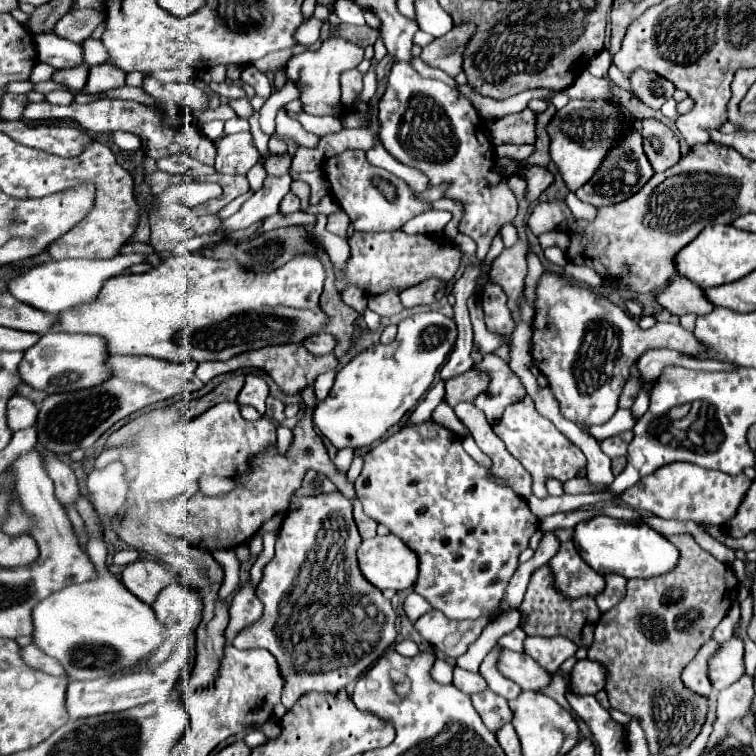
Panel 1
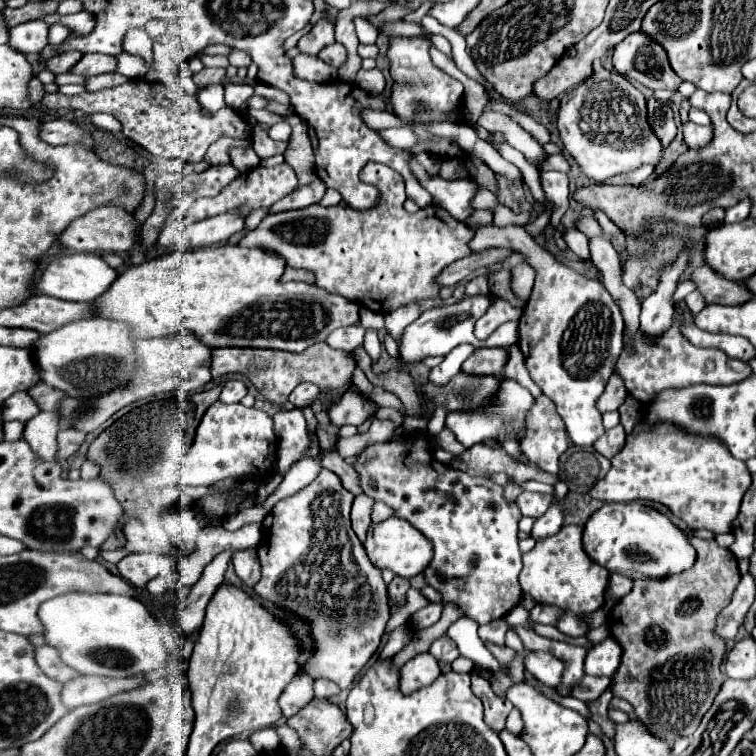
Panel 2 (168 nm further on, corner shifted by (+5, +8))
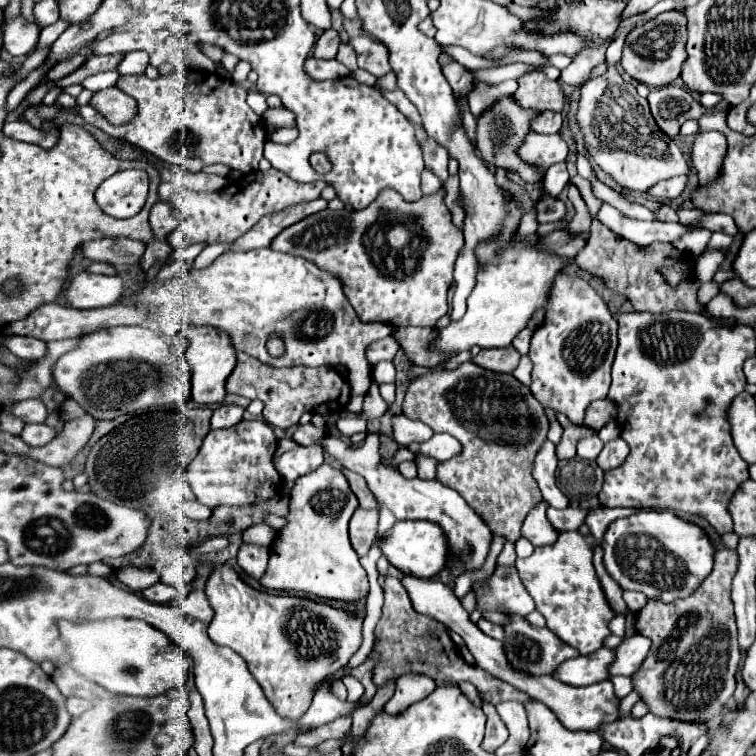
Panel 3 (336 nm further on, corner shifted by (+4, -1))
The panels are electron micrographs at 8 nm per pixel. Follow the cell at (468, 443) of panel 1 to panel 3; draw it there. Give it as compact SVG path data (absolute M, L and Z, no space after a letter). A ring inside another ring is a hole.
M422 454L415 455L415 463L417 465L418 477L422 479L434 479L434 470L438 465L438 462L430 457Z

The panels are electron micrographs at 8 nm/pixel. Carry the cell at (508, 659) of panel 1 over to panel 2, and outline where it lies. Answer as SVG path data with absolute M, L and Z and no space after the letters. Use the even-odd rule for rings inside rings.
M527 652L525 658L527 670L539 678L545 686L557 686L563 678L563 660L555 658L549 652Z

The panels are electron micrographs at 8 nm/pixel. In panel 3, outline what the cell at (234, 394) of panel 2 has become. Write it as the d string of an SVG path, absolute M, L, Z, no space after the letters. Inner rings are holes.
M222 403L214 409L214 415L212 415L212 427L214 429L220 429L220 427L232 427L236 423L240 423L244 415L244 407L240 405L228 405L228 403Z

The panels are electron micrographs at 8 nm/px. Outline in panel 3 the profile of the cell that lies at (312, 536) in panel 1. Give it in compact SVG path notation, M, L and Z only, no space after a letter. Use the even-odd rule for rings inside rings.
M324 463L316 471L296 479L290 493L288 515L284 517L288 523L276 531L276 539L270 545L268 571L260 579L262 587L268 591L294 591L344 603L366 599L366 571L348 539L348 521L356 507L358 499L340 469Z

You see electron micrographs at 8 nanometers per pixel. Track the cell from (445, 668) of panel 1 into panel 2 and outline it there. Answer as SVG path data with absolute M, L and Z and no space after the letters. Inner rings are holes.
M421 652L401 668L401 678L399 678L401 692L411 694L411 692L435 682L435 678L439 674L441 672L439 672L437 660L429 652Z

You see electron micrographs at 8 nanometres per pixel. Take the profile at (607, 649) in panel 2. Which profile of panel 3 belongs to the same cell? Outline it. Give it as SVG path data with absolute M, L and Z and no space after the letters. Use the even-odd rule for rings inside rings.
M632 635L626 637L618 647L616 647L616 657L614 661L608 665L608 675L632 675L634 671L638 671L640 663L644 661L644 655L648 653L648 639L644 639L642 635Z

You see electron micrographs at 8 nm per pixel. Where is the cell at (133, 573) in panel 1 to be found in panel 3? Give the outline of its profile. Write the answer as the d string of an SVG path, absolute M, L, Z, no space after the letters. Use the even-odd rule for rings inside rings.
M122 567L116 573L116 579L126 585L132 591L144 591L146 587L154 585L160 581L160 571L156 571L154 567Z

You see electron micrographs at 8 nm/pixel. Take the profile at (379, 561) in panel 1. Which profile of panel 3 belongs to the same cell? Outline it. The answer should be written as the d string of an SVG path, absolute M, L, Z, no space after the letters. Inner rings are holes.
M398 521L388 531L388 535L382 539L380 549L382 549L382 555L388 559L388 563L392 563L404 575L416 575L420 579L422 577L428 579L428 577L438 575L446 567L446 555L448 555L446 535L434 523L424 523L424 521Z

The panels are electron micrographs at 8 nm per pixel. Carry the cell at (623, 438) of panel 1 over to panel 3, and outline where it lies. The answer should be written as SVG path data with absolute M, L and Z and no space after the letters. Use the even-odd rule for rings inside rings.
M618 437L618 439L604 445L604 449L600 451L596 463L598 463L600 469L610 471L610 469L618 467L626 459L626 455L628 455L628 443L622 437Z

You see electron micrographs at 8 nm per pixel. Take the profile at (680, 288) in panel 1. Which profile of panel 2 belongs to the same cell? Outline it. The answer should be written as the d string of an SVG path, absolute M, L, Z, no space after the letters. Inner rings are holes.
M701 266L697 268L691 278L697 282L697 288L703 292L707 302L715 302L715 304L727 304L727 306L739 306L751 298L755 298L755 294L751 290L747 290L745 284L741 282L731 282L729 278L723 278L721 274L717 274L715 270L711 270L709 266Z

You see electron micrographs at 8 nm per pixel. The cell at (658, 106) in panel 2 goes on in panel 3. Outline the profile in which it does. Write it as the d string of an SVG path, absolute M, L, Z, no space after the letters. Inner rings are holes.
M676 85L652 89L648 95L648 103L650 103L650 111L652 111L652 117L656 119L658 127L670 137L678 135L680 125L686 119L700 119L700 115L704 111L710 111L710 109L702 107L690 95L690 91L676 87Z

